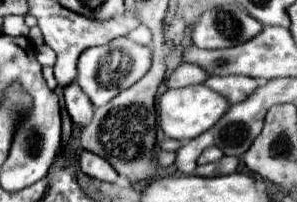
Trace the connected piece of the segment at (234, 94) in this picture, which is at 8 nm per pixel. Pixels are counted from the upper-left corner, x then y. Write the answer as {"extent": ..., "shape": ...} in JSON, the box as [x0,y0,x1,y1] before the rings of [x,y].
{"extent":[204,76,260,104],"shape":[[[210,76],[204,84],[226,96],[230,104],[246,100],[246,96],[250,96],[250,92],[254,92],[254,88],[260,86],[260,82],[250,76]]]}

